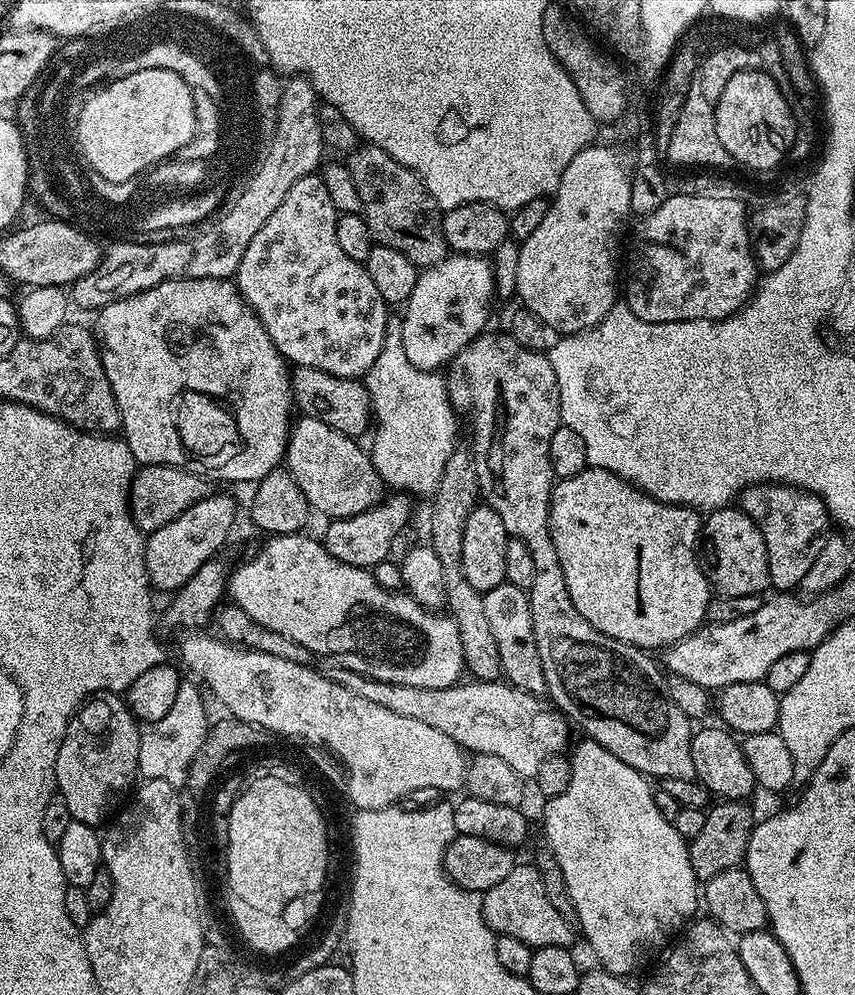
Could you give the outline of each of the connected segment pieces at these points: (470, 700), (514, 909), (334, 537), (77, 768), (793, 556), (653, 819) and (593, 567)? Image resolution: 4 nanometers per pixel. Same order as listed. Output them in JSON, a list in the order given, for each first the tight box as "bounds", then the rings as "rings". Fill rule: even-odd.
[{"bounds":[326,666,569,778],"rings":[[[339,666],[327,669],[326,675],[346,686],[346,690],[354,690],[354,694],[362,694],[362,698],[370,698],[370,702],[394,710],[394,714],[418,718],[418,722],[442,730],[442,734],[454,738],[454,742],[469,753],[502,758],[506,766],[525,778],[535,778],[541,762],[569,747],[569,721],[555,707],[543,708],[541,697],[531,696],[507,682],[476,680],[472,684],[461,682],[450,688],[419,688],[372,680]]]},{"bounds":[482,862,574,950],"rings":[[[532,862],[517,863],[502,882],[483,893],[482,899],[484,921],[497,936],[518,938],[518,942],[526,942],[533,950],[546,946],[568,948],[571,945],[574,928],[554,910],[553,903],[546,896],[539,871]]]},{"bounds":[322,494,412,570],"rings":[[[392,494],[392,497],[390,496],[381,499],[379,504],[366,509],[362,514],[333,519],[329,523],[332,525],[325,530],[324,536],[322,535],[325,550],[334,558],[338,558],[338,562],[369,570],[383,560],[389,559],[388,551],[391,550],[396,535],[407,526],[408,519],[412,516],[412,504],[408,501],[411,499],[407,495]]]},{"bounds":[56,694,141,826],"rings":[[[97,694],[72,715],[62,746],[58,746],[56,792],[66,802],[73,820],[100,826],[105,823],[104,816],[111,817],[125,803],[133,787],[132,779],[137,779],[140,771],[140,731],[141,725],[131,709],[116,694]]]},{"bounds":[738,484,830,590],"rings":[[[751,484],[740,493],[738,507],[758,526],[766,542],[769,585],[776,590],[799,589],[814,558],[828,543],[830,517],[824,501],[790,484]]]},{"bounds":[544,744,698,978],"rings":[[[592,744],[587,747],[576,749],[573,747],[571,749],[566,790],[562,794],[551,797],[545,803],[548,804],[544,808],[544,832],[548,835],[546,844],[551,849],[554,858],[557,859],[558,866],[561,867],[562,875],[566,882],[566,890],[569,891],[570,898],[573,899],[574,908],[580,919],[579,931],[584,931],[584,936],[588,939],[588,944],[592,947],[593,954],[600,959],[597,960],[599,967],[615,976],[628,978],[631,977],[631,972],[636,972],[639,968],[646,967],[651,962],[652,955],[659,948],[665,947],[664,949],[667,949],[669,947],[668,939],[676,931],[677,935],[697,915],[695,912],[696,904],[698,908],[698,881],[694,870],[690,866],[688,844],[680,837],[676,827],[666,818],[662,818],[662,810],[658,810],[656,805],[654,788],[648,785],[651,783],[646,779],[644,773],[626,766],[626,762],[622,762],[622,758],[614,758],[614,754],[610,754],[610,750],[606,750],[600,744]]]},{"bounds":[550,466,710,650],"rings":[[[589,466],[582,474],[574,474],[574,478],[553,487],[550,530],[570,598],[578,614],[602,634],[645,650],[664,650],[705,623],[710,580],[696,561],[696,539],[702,536],[702,516],[697,509],[664,504],[627,480]]]}]

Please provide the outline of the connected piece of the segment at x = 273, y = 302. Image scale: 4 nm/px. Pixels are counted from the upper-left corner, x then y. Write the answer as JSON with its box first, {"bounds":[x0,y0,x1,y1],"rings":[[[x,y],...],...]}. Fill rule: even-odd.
{"bounds":[234,174,390,380],"rings":[[[313,174],[298,178],[294,186],[290,186],[290,191],[286,193],[286,198],[282,198],[282,206],[266,218],[266,226],[254,234],[254,242],[246,246],[246,254],[242,254],[242,262],[238,266],[234,283],[243,294],[244,300],[256,312],[256,316],[266,326],[266,334],[274,342],[274,346],[288,361],[289,365],[299,366],[302,368],[317,368],[326,374],[334,374],[338,378],[354,380],[363,378],[374,366],[375,359],[382,351],[383,340],[387,336],[387,326],[390,317],[390,305],[384,301],[382,294],[378,294],[378,286],[374,286],[374,278],[370,278],[367,267],[361,261],[349,258],[344,251],[338,246],[338,230],[336,229],[337,210],[330,202],[330,190],[326,186],[323,175]]]}

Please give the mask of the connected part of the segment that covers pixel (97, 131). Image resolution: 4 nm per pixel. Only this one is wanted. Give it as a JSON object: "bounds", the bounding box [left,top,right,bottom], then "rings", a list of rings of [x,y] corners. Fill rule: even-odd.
{"bounds":[80,69,197,180],"rings":[[[166,69],[138,70],[138,75],[128,76],[122,86],[111,85],[108,88],[108,92],[100,92],[100,96],[96,96],[96,100],[92,100],[92,104],[88,104],[88,108],[84,108],[84,120],[80,120],[80,140],[84,140],[86,154],[92,156],[92,161],[96,163],[96,168],[100,168],[100,172],[104,172],[104,176],[112,176],[112,180],[124,180],[124,175],[127,174],[139,177],[143,168],[148,168],[151,164],[156,164],[159,160],[166,159],[167,156],[175,157],[179,149],[186,146],[192,140],[192,137],[197,134],[197,121],[192,94],[192,87],[183,78]]]}

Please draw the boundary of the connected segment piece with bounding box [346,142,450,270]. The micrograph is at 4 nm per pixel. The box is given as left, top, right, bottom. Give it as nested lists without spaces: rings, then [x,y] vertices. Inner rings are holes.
[[[367,142],[361,143],[354,151],[347,153],[346,163],[354,178],[354,186],[358,190],[364,221],[371,230],[376,244],[385,244],[406,254],[406,258],[410,258],[410,262],[414,262],[420,270],[434,266],[448,257],[450,249],[444,237],[442,209],[436,205],[430,190],[426,190],[426,186],[419,180],[416,173],[402,166],[402,162],[390,158],[386,150]]]

